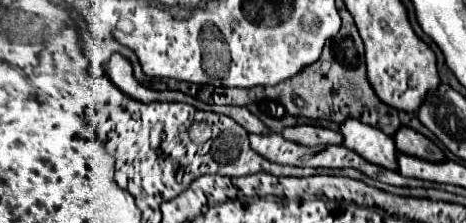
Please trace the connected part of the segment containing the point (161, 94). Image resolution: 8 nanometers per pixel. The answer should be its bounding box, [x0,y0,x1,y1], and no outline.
[107,53,201,107]

